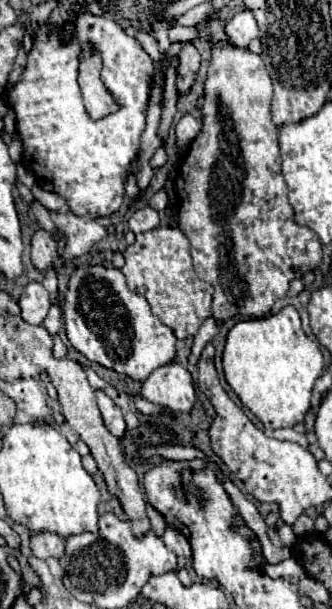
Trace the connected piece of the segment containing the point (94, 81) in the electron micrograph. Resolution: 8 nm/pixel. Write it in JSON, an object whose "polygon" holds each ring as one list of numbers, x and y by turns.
{"polygon":[[92,46,82,48,78,82,80,82,82,96,84,96,86,112,90,114,92,120,104,118,110,112,118,110,112,94,104,88,104,84,100,80,100,56]]}

